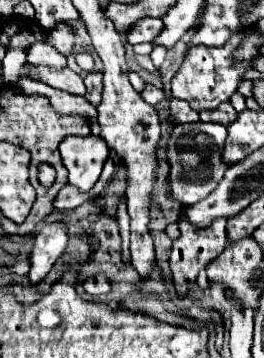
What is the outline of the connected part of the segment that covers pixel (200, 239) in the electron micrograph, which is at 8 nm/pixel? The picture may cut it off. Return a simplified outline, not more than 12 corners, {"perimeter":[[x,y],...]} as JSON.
{"perimeter":[[225,218],[207,230],[187,220],[169,256],[183,296],[225,250]]}

